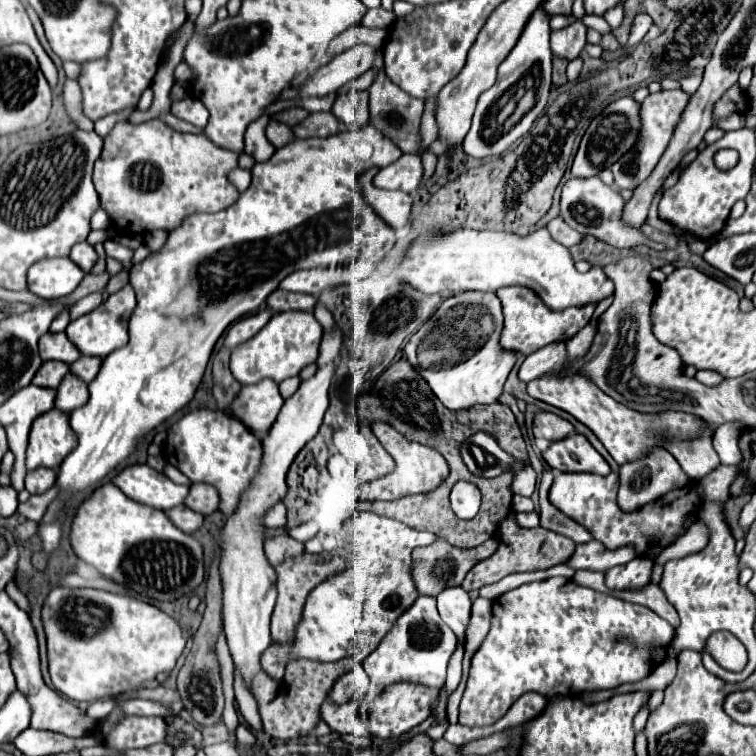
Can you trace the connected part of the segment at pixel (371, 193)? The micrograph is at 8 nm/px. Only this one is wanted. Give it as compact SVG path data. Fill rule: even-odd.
M376 169L366 171L360 177L362 189L364 189L364 197L366 201L374 207L374 211L386 219L386 223L394 229L402 229L410 223L410 205L412 205L412 197L404 191L382 191L372 187L372 177L374 177Z

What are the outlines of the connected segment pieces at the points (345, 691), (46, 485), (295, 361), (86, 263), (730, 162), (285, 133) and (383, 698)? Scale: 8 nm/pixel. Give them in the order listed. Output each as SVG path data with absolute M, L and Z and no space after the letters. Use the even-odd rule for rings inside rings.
M358 663L350 673L336 679L328 699L334 703L346 703L356 695L366 695L366 691L368 691L368 675L362 671Z
M48 467L32 469L26 475L26 489L30 491L30 495L40 495L40 493L48 491L54 483L56 483L56 471L48 469Z
M288 311L288 313L274 313L272 319L256 333L248 343L232 349L230 357L230 371L242 385L258 383L260 379L272 379L282 383L288 377L296 377L306 365L316 363L318 351L322 341L322 325L316 317L308 311Z
M86 241L76 243L76 247L72 247L72 253L70 253L68 257L70 257L78 267L82 267L82 271L84 271L84 273L88 273L88 271L94 267L96 259L98 259L98 255L96 255L94 247L92 247L92 245L88 245Z
M722 149L715 155L716 166L721 170L733 168L739 160L738 153L733 149Z
M270 121L268 123L268 127L266 127L266 137L268 137L268 141L274 145L274 147L282 147L282 145L286 145L286 143L290 143L292 139L294 139L294 135L292 135L292 129L288 127L288 125L284 125L284 123L278 123L278 121Z
M392 683L388 691L382 691L376 699L368 703L368 731L380 739L394 739L420 725L432 711L438 699L438 687L420 687L420 683Z

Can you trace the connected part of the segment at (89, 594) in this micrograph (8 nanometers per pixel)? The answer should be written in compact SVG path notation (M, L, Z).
M54 587L42 607L42 625L48 641L48 669L52 685L72 701L98 701L140 687L158 673L174 669L184 651L186 639L180 625L160 611L130 595L116 595L102 589L70 589Z

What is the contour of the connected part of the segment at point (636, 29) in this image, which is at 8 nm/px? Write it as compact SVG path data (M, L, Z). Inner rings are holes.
M640 13L634 17L632 25L630 25L630 39L628 39L628 45L638 45L642 41L642 37L646 35L646 31L650 29L652 25L652 17L646 15L646 13Z

